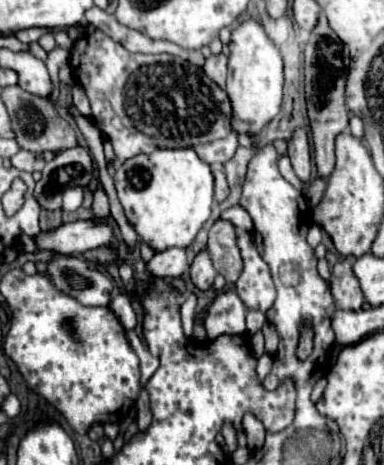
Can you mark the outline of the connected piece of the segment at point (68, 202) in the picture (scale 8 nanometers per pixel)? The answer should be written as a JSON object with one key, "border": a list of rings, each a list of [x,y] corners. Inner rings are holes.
{"border":[[[75,186],[75,188],[69,188],[69,190],[65,190],[65,194],[63,194],[63,210],[77,210],[79,206],[81,206],[81,202],[83,202],[83,194],[85,194],[85,188],[83,186]]]}

